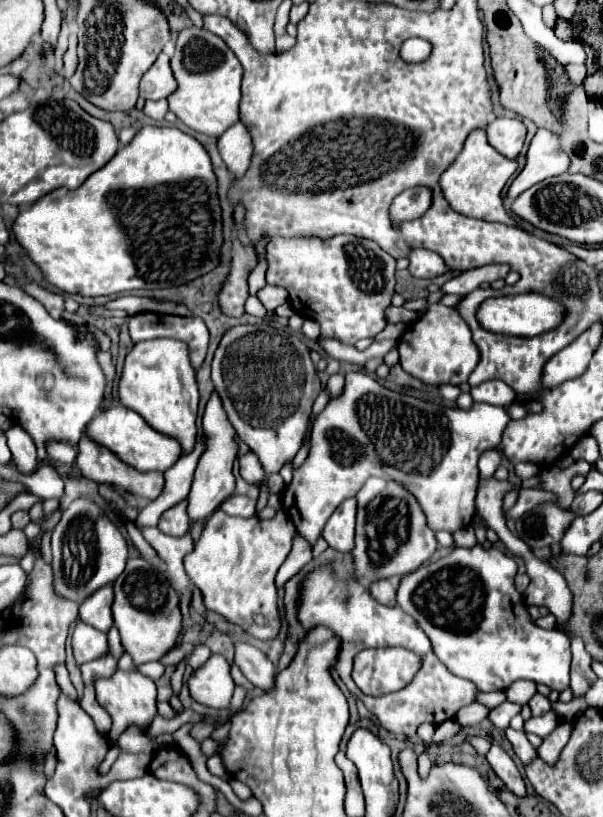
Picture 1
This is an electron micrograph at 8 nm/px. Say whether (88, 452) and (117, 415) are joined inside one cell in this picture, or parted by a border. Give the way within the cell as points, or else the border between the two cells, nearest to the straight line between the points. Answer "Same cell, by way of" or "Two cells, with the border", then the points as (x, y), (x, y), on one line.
Two cells, with the border (86, 430), (94, 442), (110, 449), (121, 461), (134, 467), (137, 471), (142, 471), (143, 473), (161, 472), (164, 474)

